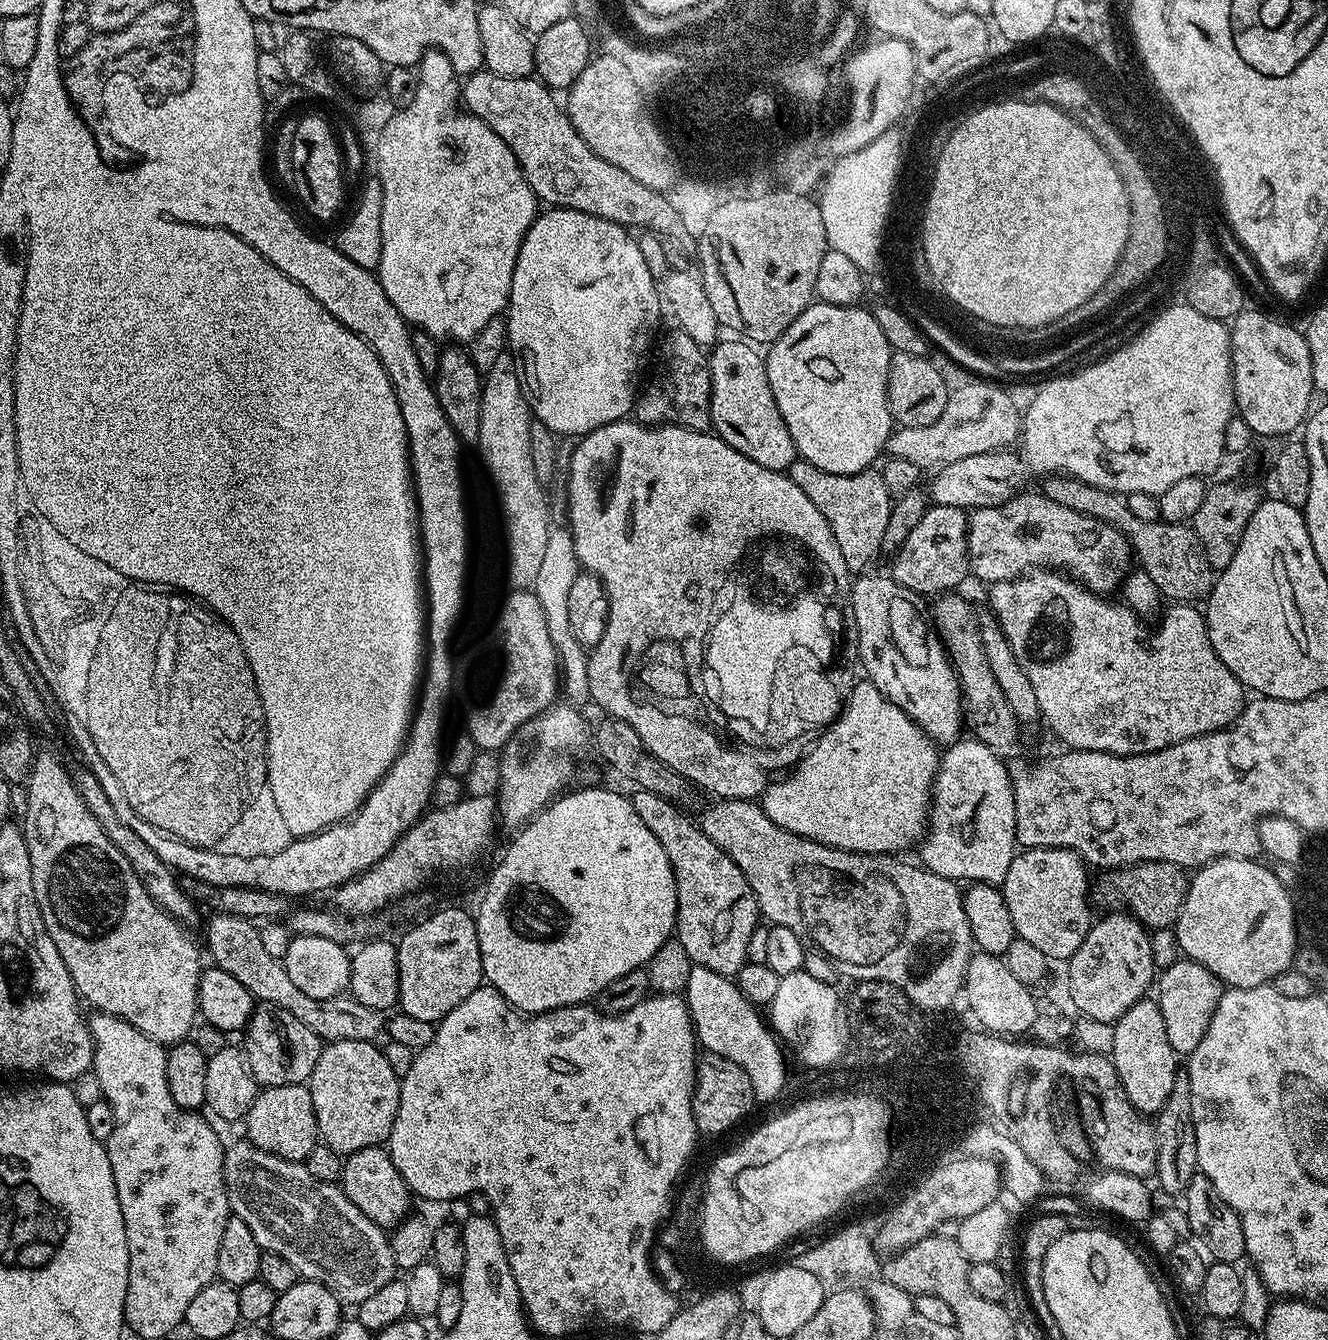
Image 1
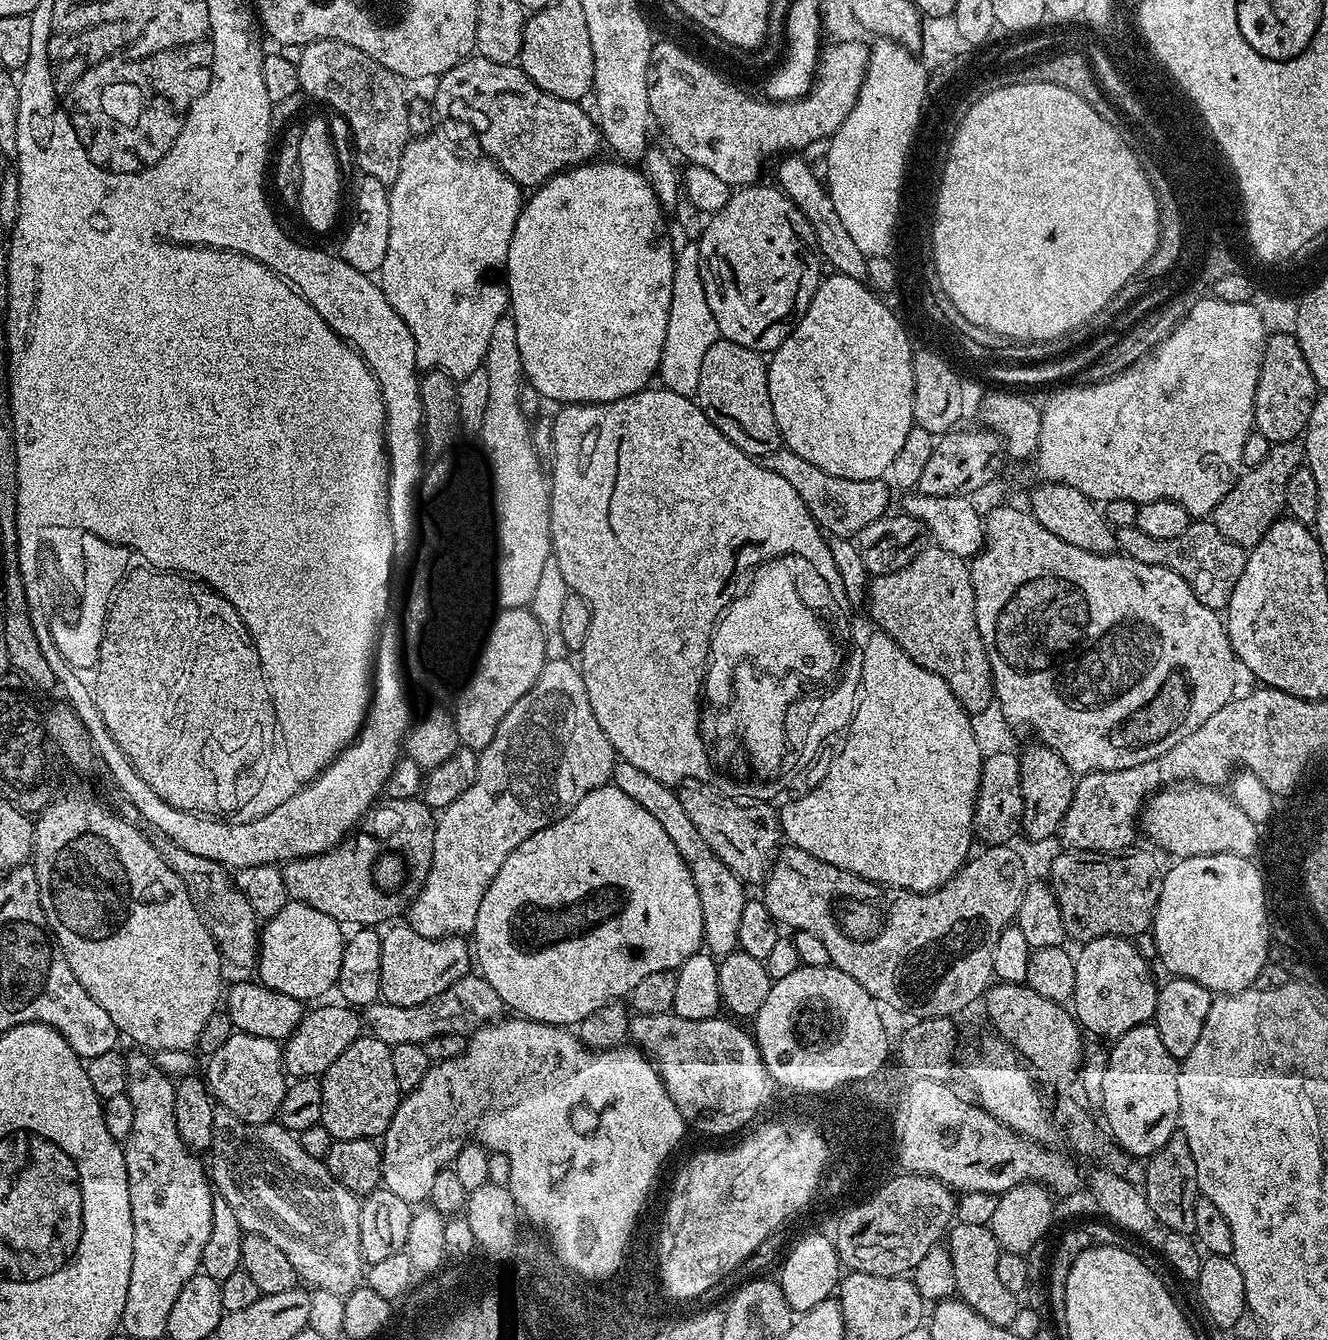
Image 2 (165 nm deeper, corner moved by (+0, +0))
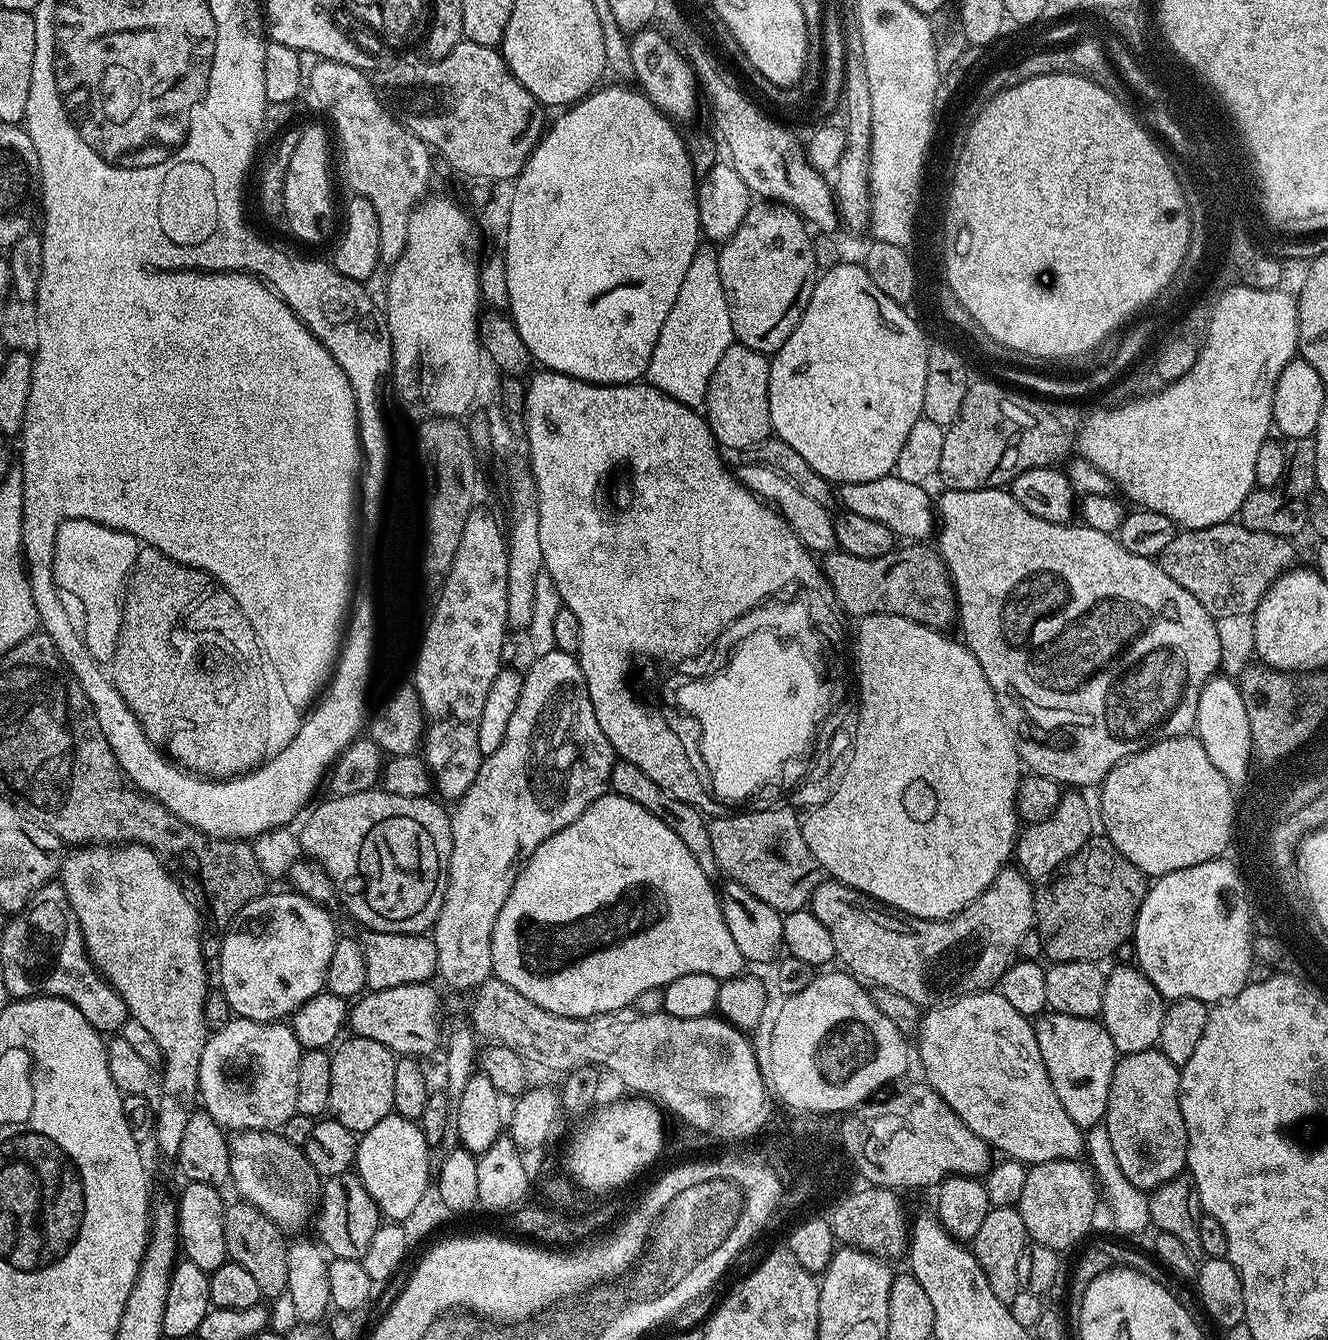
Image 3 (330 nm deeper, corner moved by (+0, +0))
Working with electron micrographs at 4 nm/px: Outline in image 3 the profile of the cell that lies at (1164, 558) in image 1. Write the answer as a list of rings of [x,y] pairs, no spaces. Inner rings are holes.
[[[1239,522],[1189,528],[1177,531],[1170,546],[1160,552],[1158,566],[1172,583],[1194,594],[1207,615],[1213,618],[1234,614],[1252,616],[1269,586],[1297,563],[1296,548],[1292,544],[1295,543],[1287,536],[1250,530]]]

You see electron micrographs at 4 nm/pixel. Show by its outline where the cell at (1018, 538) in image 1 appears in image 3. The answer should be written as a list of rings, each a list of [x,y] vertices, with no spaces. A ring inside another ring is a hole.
[[[889,474],[870,482],[839,485],[838,504],[840,500],[841,509],[862,514],[862,518],[870,518],[870,522],[882,522],[897,537],[905,536],[905,541],[924,542],[938,524],[934,500],[931,495],[928,497],[928,490],[923,484],[902,482],[902,478]]]

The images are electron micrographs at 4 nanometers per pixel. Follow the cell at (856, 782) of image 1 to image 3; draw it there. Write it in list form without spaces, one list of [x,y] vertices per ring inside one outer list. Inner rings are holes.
[[[875,612],[869,616],[859,617],[857,624],[860,625],[856,628],[856,660],[854,656],[854,672],[858,677],[858,692],[860,688],[860,717],[856,720],[856,737],[852,740],[852,753],[848,756],[848,765],[845,766],[844,773],[839,773],[838,783],[835,785],[833,793],[826,797],[823,802],[818,803],[820,805],[818,805],[808,817],[806,815],[803,817],[802,827],[804,829],[804,837],[806,838],[806,846],[810,846],[810,854],[816,859],[817,865],[819,865],[831,879],[838,880],[840,883],[872,897],[872,899],[878,901],[878,903],[905,916],[913,916],[914,918],[922,918],[923,920],[945,920],[951,916],[957,916],[963,908],[970,906],[970,902],[974,902],[979,898],[991,884],[996,882],[998,873],[1013,859],[1018,835],[1018,827],[1016,828],[1016,824],[1018,825],[1016,795],[1020,793],[1022,783],[1022,771],[1020,772],[1022,761],[1020,759],[1018,742],[1012,737],[1011,730],[1006,726],[1004,713],[1000,711],[1000,707],[996,701],[996,691],[990,690],[988,674],[982,670],[979,656],[974,655],[972,649],[969,648],[967,644],[961,642],[959,639],[956,639],[957,641],[951,640],[948,634],[945,634],[941,629],[932,628],[930,625],[923,624],[922,622],[914,622],[910,618],[902,618],[898,614]]]

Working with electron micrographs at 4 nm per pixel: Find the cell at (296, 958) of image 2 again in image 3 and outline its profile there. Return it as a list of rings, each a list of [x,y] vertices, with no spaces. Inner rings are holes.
[[[295,890],[269,891],[250,901],[227,921],[224,941],[220,944],[220,984],[229,1009],[242,1020],[280,1022],[291,1017],[296,1009],[310,998],[325,991],[330,966],[330,954],[338,939],[336,924],[327,911],[315,900],[308,900]]]

